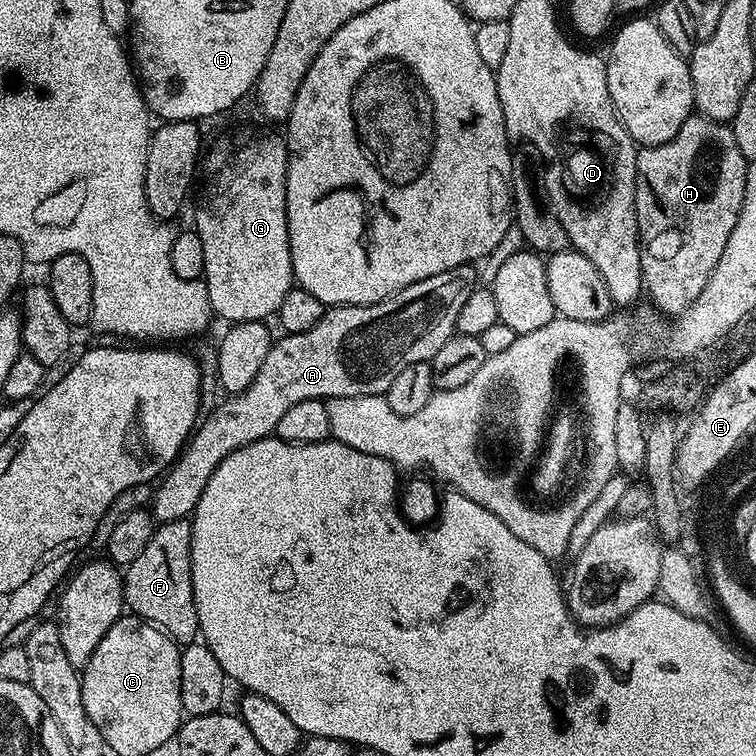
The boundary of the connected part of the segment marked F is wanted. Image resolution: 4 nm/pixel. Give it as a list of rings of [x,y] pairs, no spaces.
[[[191,519],[175,520],[160,524],[153,531],[150,542],[146,542],[146,550],[134,558],[134,562],[127,565],[124,577],[124,602],[131,615],[138,616],[148,624],[160,629],[165,636],[171,636],[177,642],[192,642],[197,639],[200,631],[198,614],[194,606],[192,593],[192,559],[190,546],[192,545]]]

